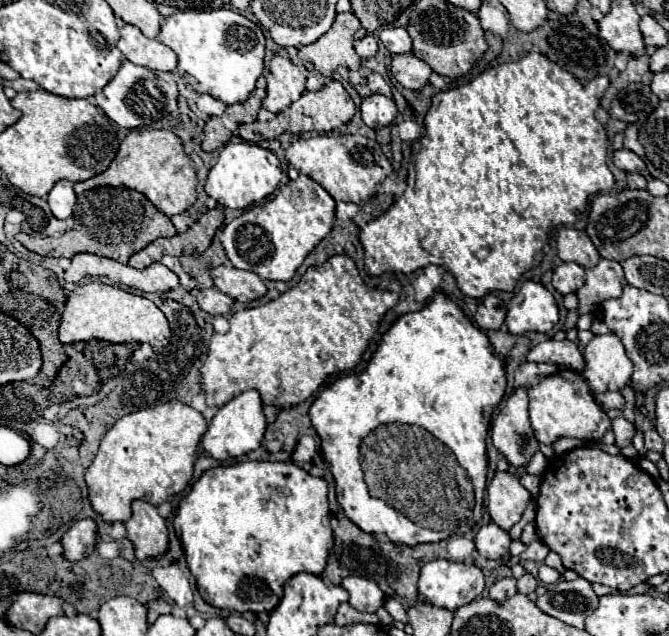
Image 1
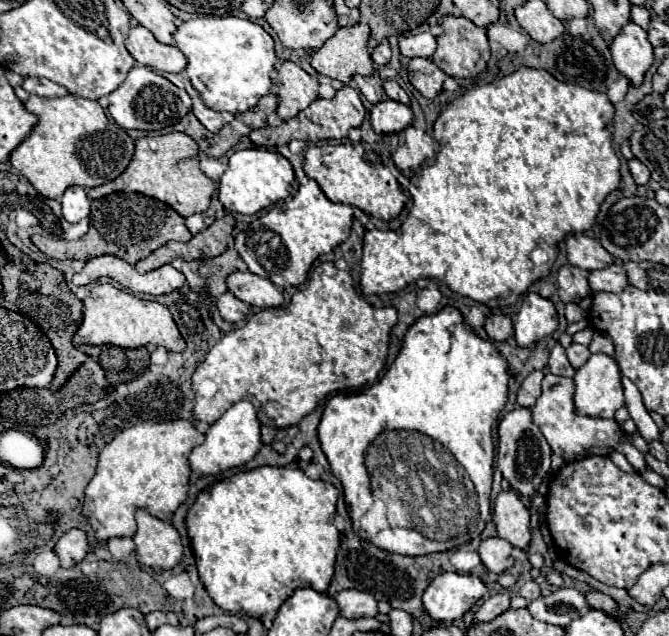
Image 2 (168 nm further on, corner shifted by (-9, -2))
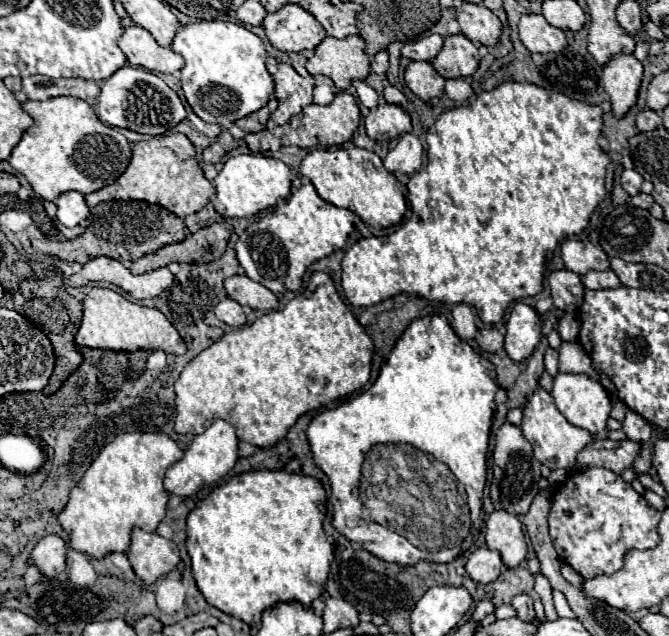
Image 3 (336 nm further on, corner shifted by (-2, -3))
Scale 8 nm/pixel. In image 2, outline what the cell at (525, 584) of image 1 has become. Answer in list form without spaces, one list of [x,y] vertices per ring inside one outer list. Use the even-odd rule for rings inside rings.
[[[527,581],[527,583],[523,583],[519,587],[519,595],[525,597],[527,601],[533,601],[533,599],[541,597],[541,589],[539,589],[539,585],[535,581]]]

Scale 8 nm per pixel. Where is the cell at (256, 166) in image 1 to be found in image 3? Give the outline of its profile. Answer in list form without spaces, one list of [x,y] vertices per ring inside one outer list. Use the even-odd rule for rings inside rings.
[[[262,154],[250,156],[232,156],[226,160],[224,168],[214,178],[216,198],[214,208],[224,218],[250,218],[264,208],[270,208],[278,202],[278,198],[286,198],[290,194],[290,170],[284,162],[276,158],[268,158]]]

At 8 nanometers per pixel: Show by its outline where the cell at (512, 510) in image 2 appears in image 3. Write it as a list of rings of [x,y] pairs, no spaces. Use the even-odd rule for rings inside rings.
[[[494,510],[486,520],[486,544],[492,550],[498,550],[504,564],[514,568],[520,566],[526,560],[526,538],[522,534],[520,520],[506,512],[506,510]]]

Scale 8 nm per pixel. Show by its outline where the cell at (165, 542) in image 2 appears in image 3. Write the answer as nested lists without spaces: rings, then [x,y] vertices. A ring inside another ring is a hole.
[[[142,528],[132,530],[132,542],[126,552],[134,572],[146,582],[154,584],[160,576],[172,572],[180,560],[178,548],[172,540],[146,532]]]

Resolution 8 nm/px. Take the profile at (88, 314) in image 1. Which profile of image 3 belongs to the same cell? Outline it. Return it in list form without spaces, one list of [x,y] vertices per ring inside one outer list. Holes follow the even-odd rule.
[[[92,288],[82,300],[82,310],[84,318],[76,332],[78,346],[124,350],[124,352],[134,352],[134,350],[164,350],[168,354],[186,352],[184,340],[160,310],[134,304],[124,296],[120,296],[118,292],[112,292],[108,288]]]

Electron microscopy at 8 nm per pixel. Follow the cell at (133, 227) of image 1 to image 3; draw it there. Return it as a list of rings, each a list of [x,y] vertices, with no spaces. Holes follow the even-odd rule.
[[[110,200],[100,202],[90,210],[90,222],[82,236],[66,242],[56,242],[50,238],[32,240],[32,248],[40,250],[42,254],[52,254],[68,262],[80,262],[86,264],[88,260],[96,256],[110,256],[114,260],[138,260],[144,254],[156,252],[158,248],[166,244],[174,244],[186,238],[186,226],[184,220],[176,214],[168,212],[162,206],[148,204],[148,202],[132,202],[132,200]]]

